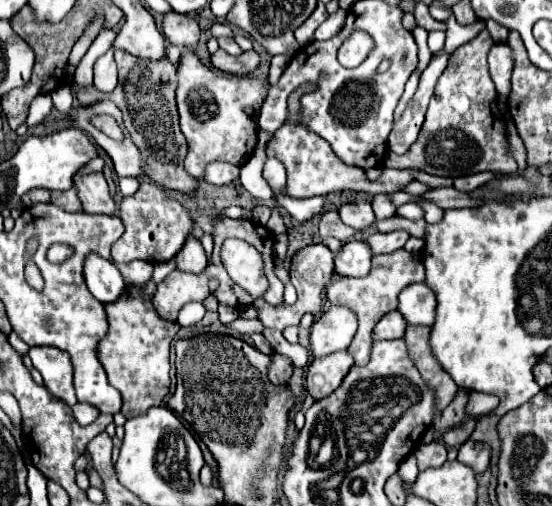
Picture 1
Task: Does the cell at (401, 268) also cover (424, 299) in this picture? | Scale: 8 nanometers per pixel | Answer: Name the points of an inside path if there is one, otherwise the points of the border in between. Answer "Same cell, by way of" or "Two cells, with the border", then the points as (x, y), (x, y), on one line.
Two cells, with the border (396, 310), (396, 307), (398, 306), (399, 294), (406, 287), (408, 287), (408, 285), (413, 285), (424, 281)

